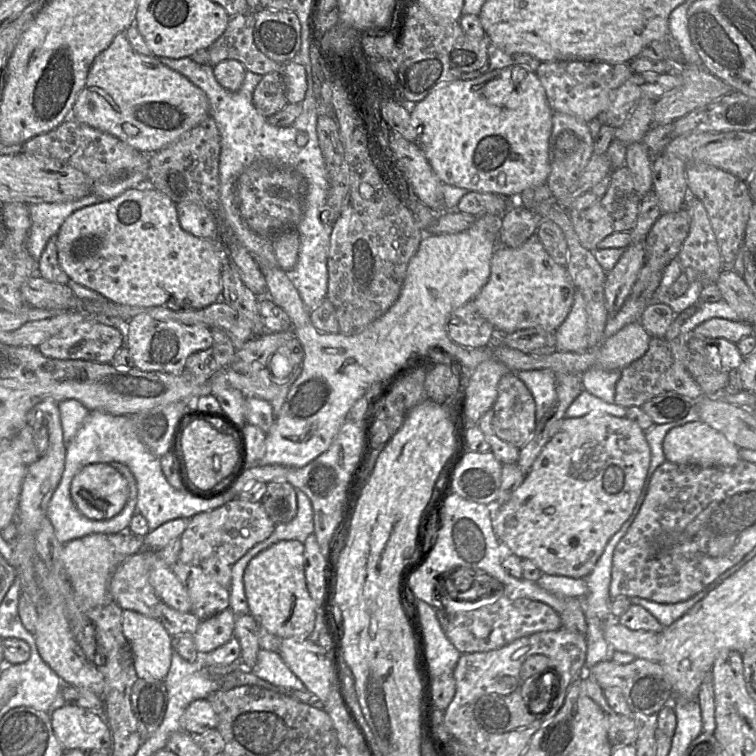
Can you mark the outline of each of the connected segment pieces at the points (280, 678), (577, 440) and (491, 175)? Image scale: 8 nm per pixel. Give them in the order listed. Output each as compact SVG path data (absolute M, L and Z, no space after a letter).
M260 649L251 672L268 683L286 689L309 691L289 669L278 652Z
M589 414L564 418L511 498L493 511L492 526L504 551L532 561L544 574L586 578L611 537L628 520L651 461L645 431L627 417Z
M522 65L496 69L470 80L439 84L414 105L410 116L415 126L421 126L415 143L443 184L468 191L499 194L516 203L518 195L525 189L547 181L553 110L536 73Z

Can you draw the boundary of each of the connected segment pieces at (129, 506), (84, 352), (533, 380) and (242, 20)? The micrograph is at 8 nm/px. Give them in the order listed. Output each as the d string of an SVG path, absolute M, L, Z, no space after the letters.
M111 462L110 465L115 468L126 480L128 485L128 499L124 506L124 508L121 510L120 513L118 513L116 516L112 517L108 520L92 520L87 517L85 517L75 506L73 500L71 499L70 495L70 485L71 481L73 479L73 476L71 476L71 469L67 470L64 476L64 481L60 487L60 490L55 496L55 491L50 499L50 502L47 507L46 511L46 518L51 522L53 528L54 528L54 534L59 542L62 544L65 544L69 541L88 536L91 534L116 534L120 532L128 531L129 524L131 521L132 516L135 514L136 511L136 504L137 504L137 486L136 481L129 470L129 468L120 463L120 462Z
M87 320L47 339L38 350L51 359L109 364L123 346L124 338L118 329Z
M550 369L527 370L516 373L531 392L535 405L535 419L538 423L546 412L555 404L556 373Z
M248 11L243 14L238 14L230 17L224 33L211 45L208 49L209 53L209 65L215 67L225 60L237 60L239 61L246 71L264 76L272 72L281 72L285 64L279 64L265 54L263 54L256 46L254 42L254 26L256 20L255 11Z

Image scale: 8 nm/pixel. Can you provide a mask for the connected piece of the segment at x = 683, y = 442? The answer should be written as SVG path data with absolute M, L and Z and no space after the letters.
M702 421L689 422L670 429L663 440L663 452L667 461L681 465L733 466L741 460L739 448L721 432Z

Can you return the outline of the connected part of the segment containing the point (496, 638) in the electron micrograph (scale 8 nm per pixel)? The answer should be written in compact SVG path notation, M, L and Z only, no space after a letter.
M442 591L441 602L448 608L436 610L437 618L447 638L461 654L499 649L521 637L562 627L560 615L541 601L529 598L511 599L504 591L496 599L497 596L483 603L476 603L473 598L465 598L465 602L456 603L446 591Z

